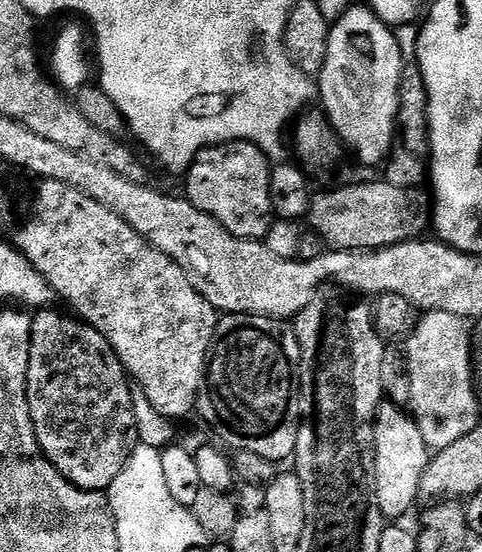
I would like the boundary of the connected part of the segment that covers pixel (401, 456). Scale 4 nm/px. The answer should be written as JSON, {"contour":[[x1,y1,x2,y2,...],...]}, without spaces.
{"contour":[[388,401,382,402,373,423,373,492,382,516,389,521,397,521,419,502,420,481,427,469,431,452,423,433,419,433,417,420,404,406]]}

